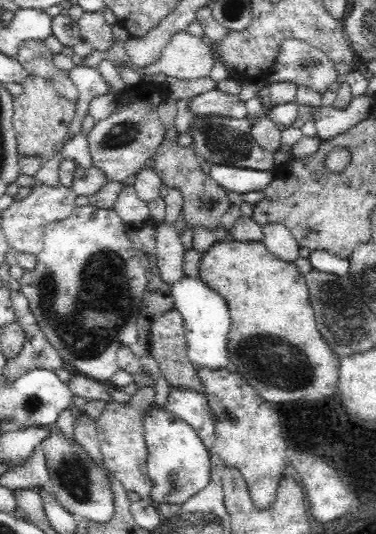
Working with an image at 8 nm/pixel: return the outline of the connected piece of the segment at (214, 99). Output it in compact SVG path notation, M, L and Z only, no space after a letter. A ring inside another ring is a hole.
M217 88L208 90L190 100L191 115L197 116L229 116L245 118L249 114L245 101L239 94L227 94Z

